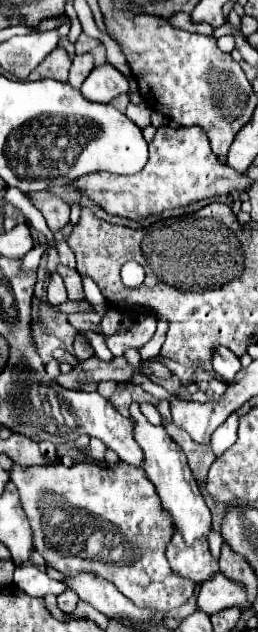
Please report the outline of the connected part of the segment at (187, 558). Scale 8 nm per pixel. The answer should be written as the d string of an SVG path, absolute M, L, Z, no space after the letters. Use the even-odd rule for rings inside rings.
M174 532L172 542L166 548L166 558L174 574L188 578L196 584L206 582L218 570L218 562L214 562L214 558L210 556L206 540L198 540L192 546L186 546L178 532Z

